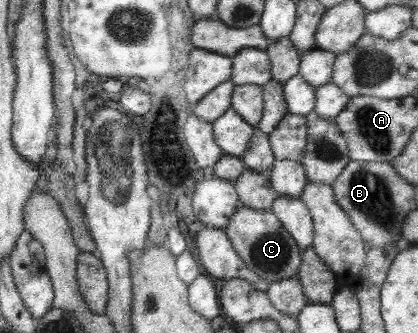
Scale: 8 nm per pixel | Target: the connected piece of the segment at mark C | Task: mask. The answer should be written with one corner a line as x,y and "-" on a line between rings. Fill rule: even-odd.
240,206
229,220
228,227
223,230
232,240
245,265
252,269
253,273
259,274
261,279
271,284
299,276
303,251
272,210

